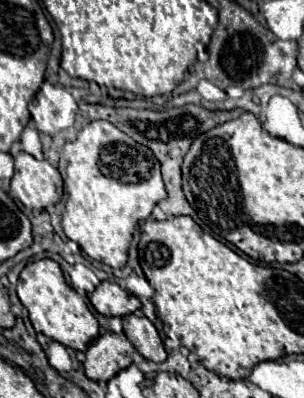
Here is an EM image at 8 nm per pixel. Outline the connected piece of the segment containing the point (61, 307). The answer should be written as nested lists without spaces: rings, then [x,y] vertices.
[[[40,259],[28,263],[20,273],[18,297],[22,305],[28,309],[30,323],[36,329],[36,333],[42,333],[48,339],[58,341],[76,351],[86,351],[88,345],[98,337],[100,325],[96,317],[88,309],[86,301],[70,285],[66,285],[62,269],[56,261]]]

